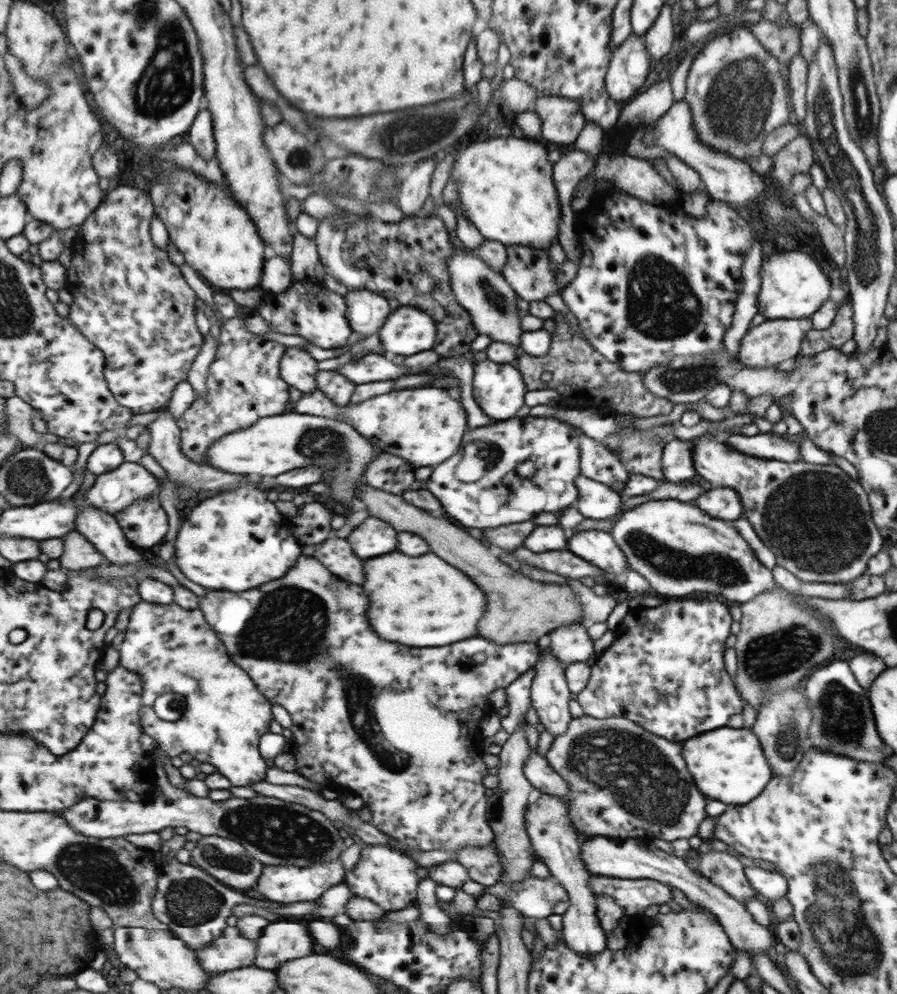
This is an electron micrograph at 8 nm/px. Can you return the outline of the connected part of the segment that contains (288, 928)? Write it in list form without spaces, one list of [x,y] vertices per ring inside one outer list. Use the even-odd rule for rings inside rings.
[[[280,919],[276,920],[276,924],[268,924],[257,941],[256,964],[270,970],[280,968],[280,962],[322,952],[316,950],[318,942],[311,929],[300,922],[292,922],[291,919]]]

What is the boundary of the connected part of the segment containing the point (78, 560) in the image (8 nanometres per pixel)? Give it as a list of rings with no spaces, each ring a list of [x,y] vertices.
[[[73,531],[66,537],[66,554],[62,558],[65,570],[84,570],[98,568],[108,565],[110,561],[106,559],[104,553],[100,553],[98,547],[94,545],[84,534]]]

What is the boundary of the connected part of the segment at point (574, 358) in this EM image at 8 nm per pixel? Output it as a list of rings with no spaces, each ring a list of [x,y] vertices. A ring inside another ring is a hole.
[[[559,313],[559,316],[552,318],[556,324],[556,330],[551,335],[551,347],[548,354],[544,356],[522,355],[518,358],[516,366],[525,375],[525,384],[528,390],[556,390],[559,394],[560,404],[565,407],[611,407],[616,413],[634,415],[638,418],[650,418],[668,414],[675,404],[667,398],[656,396],[650,389],[646,388],[642,376],[637,372],[626,372],[622,364],[606,360],[602,353],[598,352],[589,342],[586,342],[580,335],[575,335],[568,321]]]

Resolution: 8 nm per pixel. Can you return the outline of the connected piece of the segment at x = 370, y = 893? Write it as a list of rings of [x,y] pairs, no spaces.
[[[366,845],[361,850],[359,861],[355,869],[349,871],[346,882],[353,888],[354,894],[379,904],[386,912],[402,910],[417,897],[419,880],[416,870],[420,866],[414,861],[412,855],[382,845]]]

